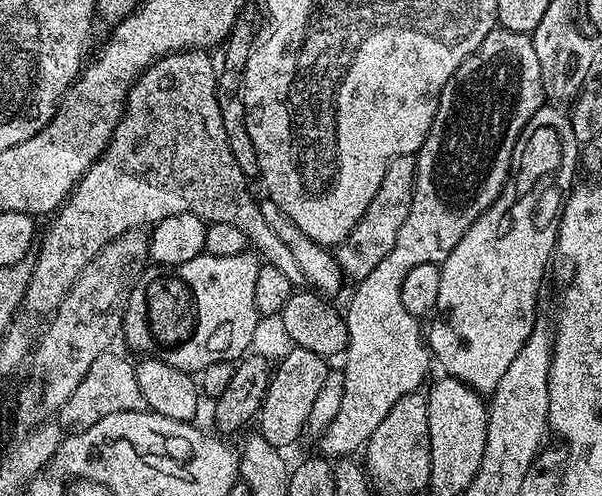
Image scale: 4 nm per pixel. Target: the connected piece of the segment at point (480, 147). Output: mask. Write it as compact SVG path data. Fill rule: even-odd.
M500 28L493 29L483 40L481 49L476 50L467 60L463 60L463 64L459 64L459 68L451 76L451 80L447 80L441 98L437 101L437 111L433 117L429 134L425 137L425 143L422 144L415 155L417 175L415 176L415 188L411 200L411 212L407 212L407 220L403 220L403 228L399 228L399 240L395 240L395 248L391 248L391 252L387 252L387 256L383 256L383 260L379 260L378 266L362 282L358 282L352 287L354 290L353 295L349 298L349 311L347 309L344 311L343 317L349 333L349 345L343 355L343 361L345 361L345 366L343 365L345 375L343 380L343 404L339 404L339 412L335 416L335 420L331 420L331 424L327 424L325 430L319 435L322 450L320 450L320 453L322 455L333 460L356 455L369 441L370 436L375 432L375 428L379 428L379 424L383 424L383 416L387 416L387 412L391 412L391 408L395 406L398 400L405 394L411 394L422 389L421 381L424 380L425 373L429 370L429 362L431 366L431 351L427 345L426 335L423 333L423 326L421 330L422 323L414 314L407 312L407 308L403 308L403 296L401 295L403 276L407 276L407 272L411 272L411 268L415 268L415 264L440 263L453 251L455 244L459 244L459 240L465 235L467 228L471 228L471 224L475 224L475 220L479 220L481 213L497 199L499 192L505 187L505 181L509 178L509 165L513 159L513 149L517 143L517 138L521 135L521 129L543 104L541 94L543 95L541 65L539 64L539 56L535 56L535 44L532 37L528 34L520 34L519 32L511 32Z

